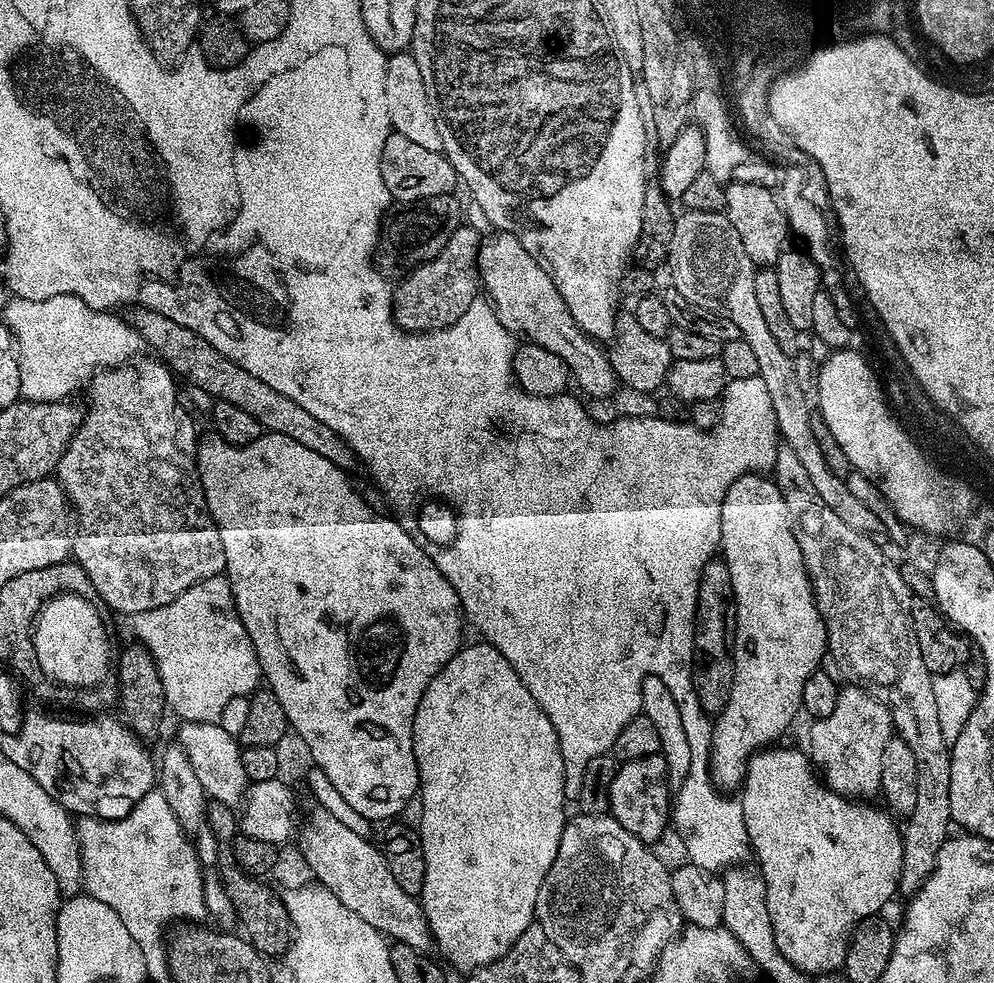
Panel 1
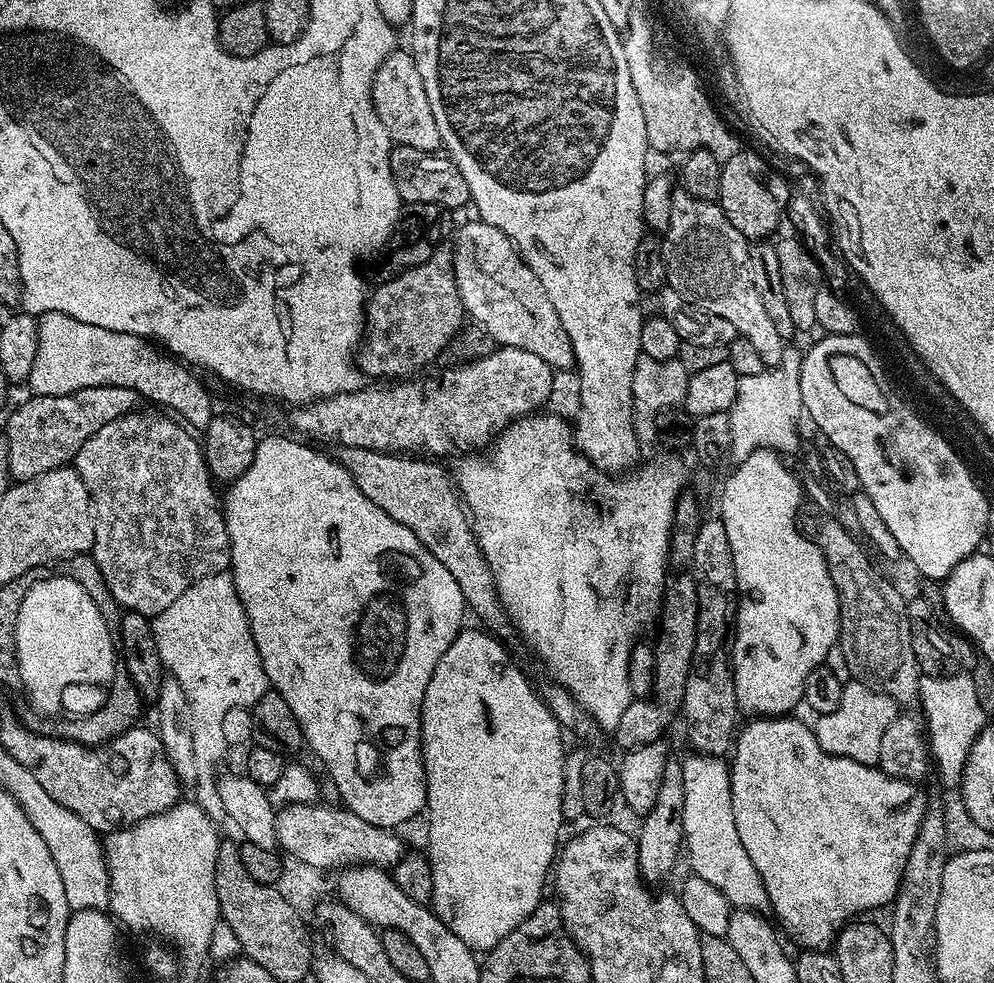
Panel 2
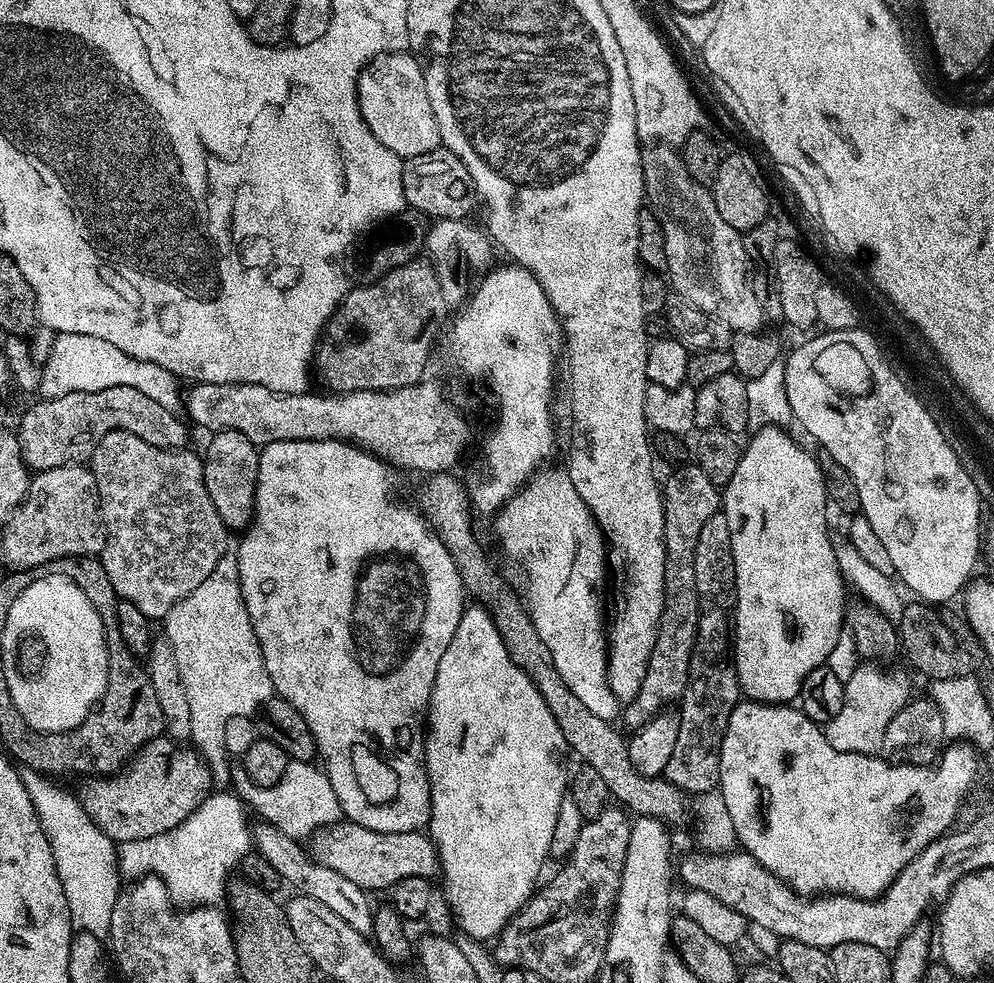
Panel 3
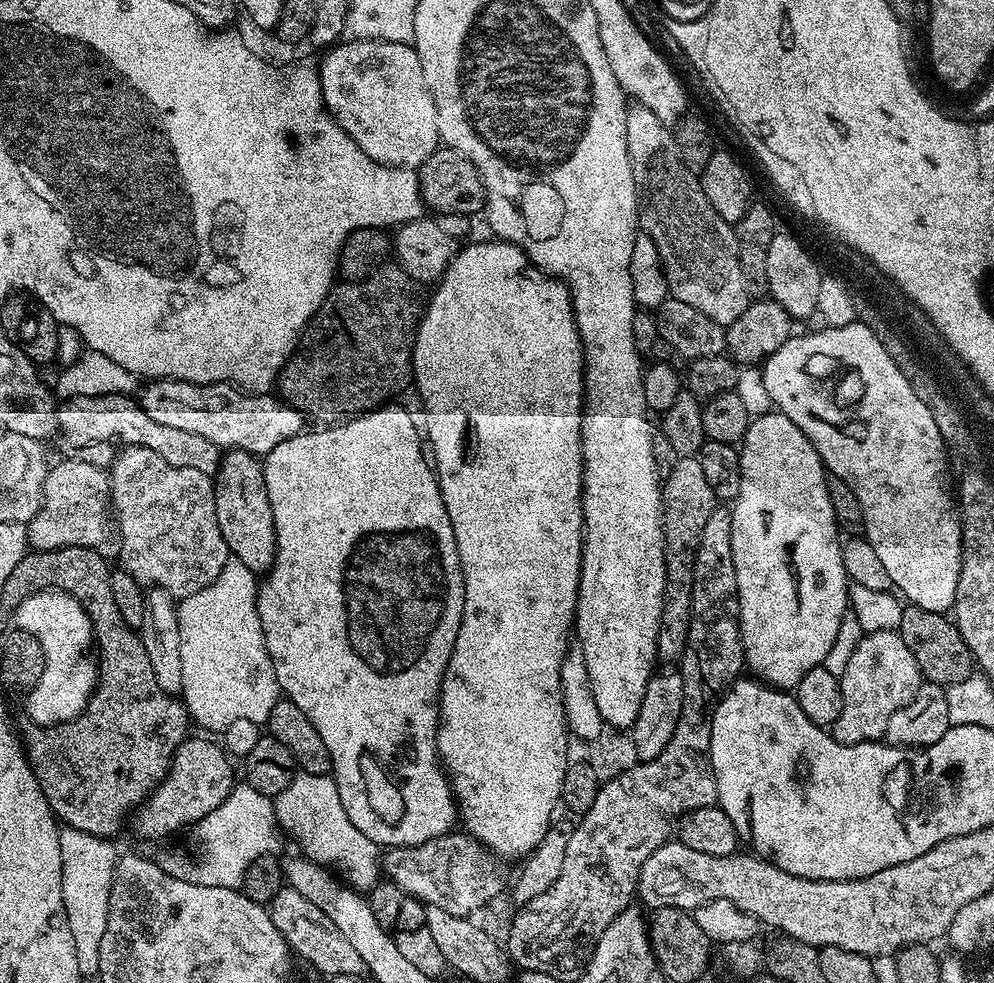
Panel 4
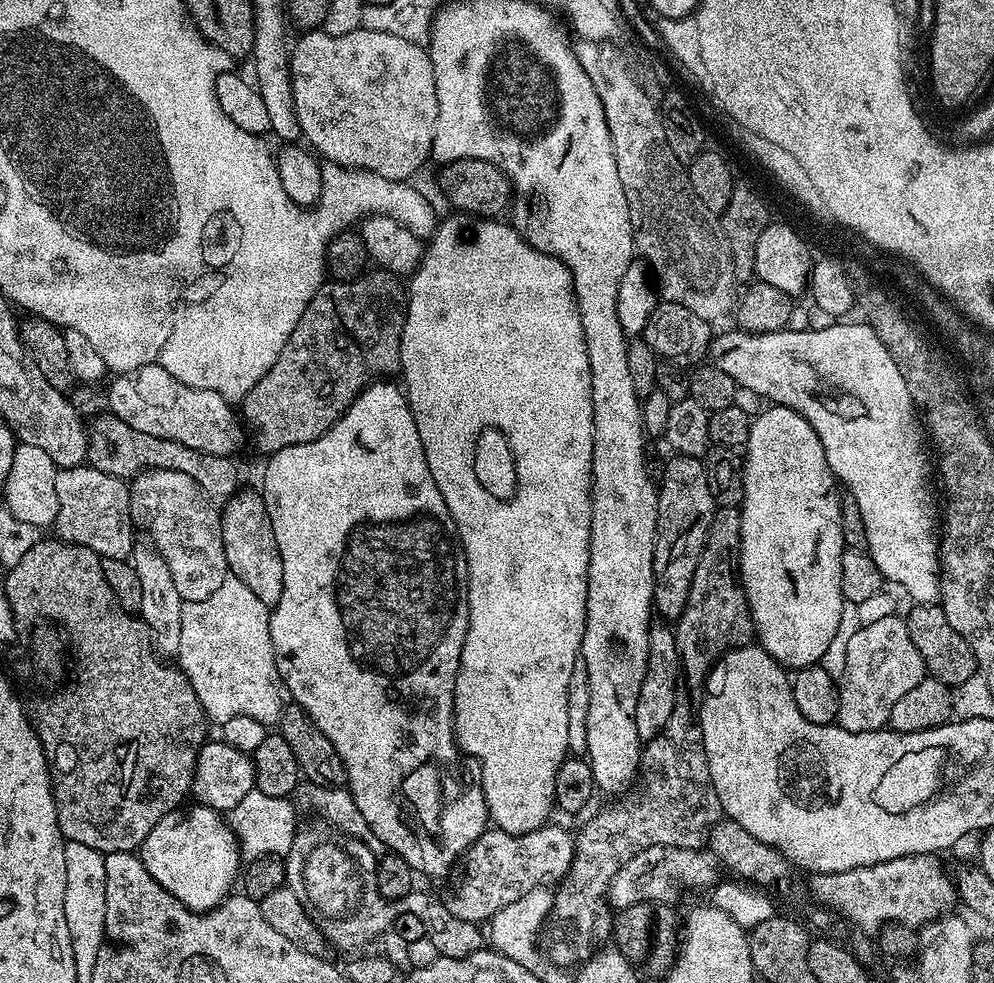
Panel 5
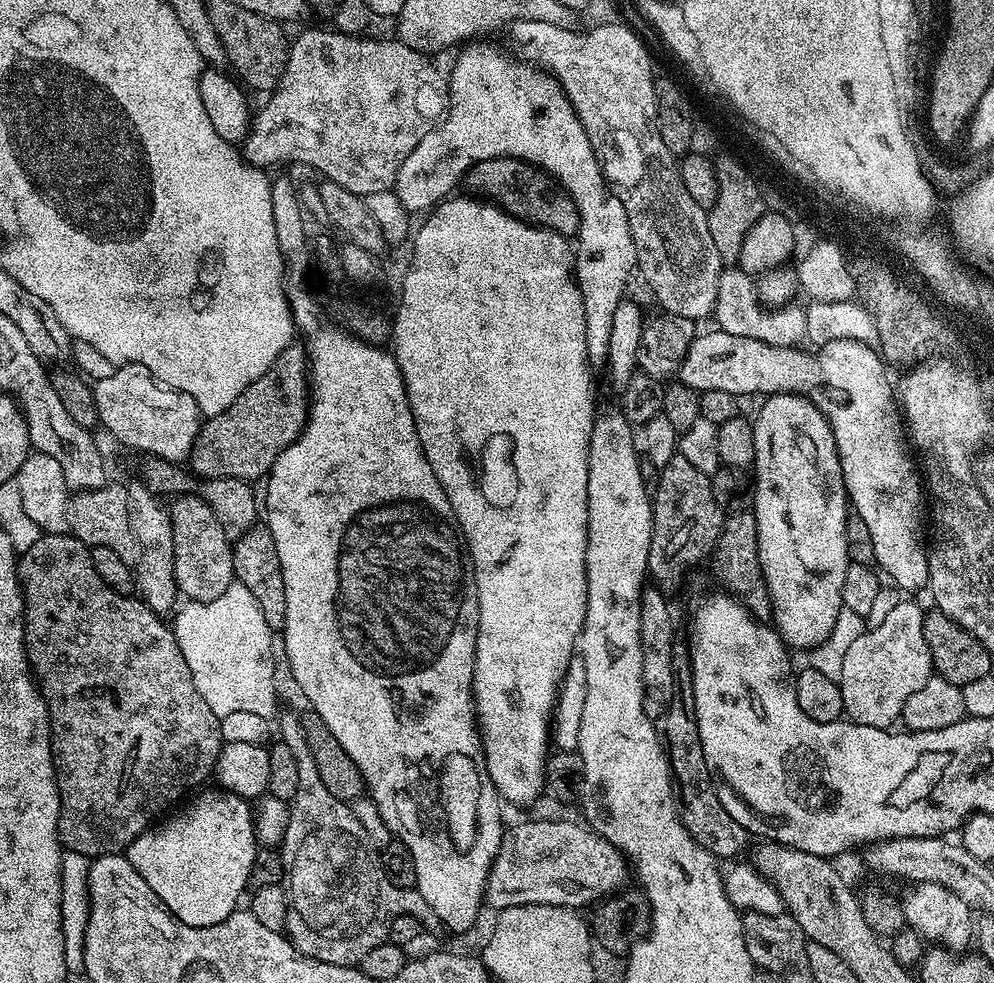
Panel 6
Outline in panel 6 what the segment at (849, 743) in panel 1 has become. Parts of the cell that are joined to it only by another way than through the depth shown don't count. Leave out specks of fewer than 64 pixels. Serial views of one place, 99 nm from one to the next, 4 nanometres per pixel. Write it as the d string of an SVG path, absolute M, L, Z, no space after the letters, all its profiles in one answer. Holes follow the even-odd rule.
M901 599L900 604L894 606L894 610L890 610L889 616L882 621L882 626L868 628L851 643L850 650L843 659L839 686L842 690L844 716L854 724L891 729L895 725L892 723L900 720L902 706L906 706L906 698L922 690L922 686L926 686L926 682L934 674L930 646L926 646L926 634L924 633L925 609L919 608L912 600L915 599Z

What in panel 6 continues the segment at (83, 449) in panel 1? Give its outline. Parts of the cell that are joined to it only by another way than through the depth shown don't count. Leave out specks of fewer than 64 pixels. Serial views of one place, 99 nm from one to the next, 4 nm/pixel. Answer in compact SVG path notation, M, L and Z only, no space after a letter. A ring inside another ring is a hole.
M180 494L170 504L174 530L174 574L177 589L187 599L210 602L234 583L236 571L232 557L233 541L226 538L224 527L214 518L214 510L199 495Z

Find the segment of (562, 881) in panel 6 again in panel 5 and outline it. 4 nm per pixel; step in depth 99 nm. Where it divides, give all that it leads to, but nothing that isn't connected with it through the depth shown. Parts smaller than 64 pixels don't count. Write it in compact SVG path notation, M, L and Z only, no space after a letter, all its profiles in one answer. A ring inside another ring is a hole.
M549 822L538 830L519 832L516 836L489 826L462 857L464 873L452 900L447 901L448 909L471 924L479 925L480 920L491 921L494 913L510 906L510 902L518 902L522 894L541 887L545 882L552 882L548 880L563 881L572 865L573 851L573 833L559 828L555 822ZM663 844L643 848L620 867L618 874L614 874L607 895L611 907L619 910L645 902L668 902L675 892L680 892L683 888L711 889L718 877L708 865L708 860L710 861L710 856L707 851L694 848L673 848Z

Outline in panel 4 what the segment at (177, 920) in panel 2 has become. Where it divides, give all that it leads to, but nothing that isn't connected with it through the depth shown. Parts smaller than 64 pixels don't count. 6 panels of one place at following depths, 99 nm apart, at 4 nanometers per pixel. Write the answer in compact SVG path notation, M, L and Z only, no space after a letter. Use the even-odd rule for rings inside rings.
M246 782L237 783L226 802L222 802L218 810L210 810L210 814L206 814L206 818L195 825L194 832L200 843L200 857L196 864L184 864L180 860L167 861L168 871L181 880L202 886L222 886L237 890L243 889L244 875L250 862L254 862L254 858L279 853L280 838L282 839L273 797L258 794L258 790L254 790Z

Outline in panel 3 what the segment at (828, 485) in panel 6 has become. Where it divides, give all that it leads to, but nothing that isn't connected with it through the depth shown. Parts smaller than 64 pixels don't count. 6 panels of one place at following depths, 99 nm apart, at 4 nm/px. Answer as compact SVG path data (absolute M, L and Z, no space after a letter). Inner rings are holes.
M773 426L771 428L758 428L751 434L752 441L749 444L743 445L740 461L738 462L738 470L734 470L734 478L730 478L730 482L723 485L722 488L722 511L726 522L730 526L730 550L734 554L734 566L736 567L736 626L734 629L734 663L736 666L736 673L738 674L738 682L740 683L740 691L747 699L765 704L788 704L795 701L799 697L802 690L802 682L806 678L806 674L810 674L810 670L814 670L818 666L827 664L830 658L830 652L837 645L839 634L846 628L846 607L844 608L844 588L846 592L846 581L844 575L840 572L840 558L834 554L834 546L832 545L832 537L830 535L830 527L828 528L828 512L830 508L830 501L828 498L828 491L824 489L824 470L820 466L819 459L814 455L811 456L798 441L792 436L787 436L785 429L780 426Z

